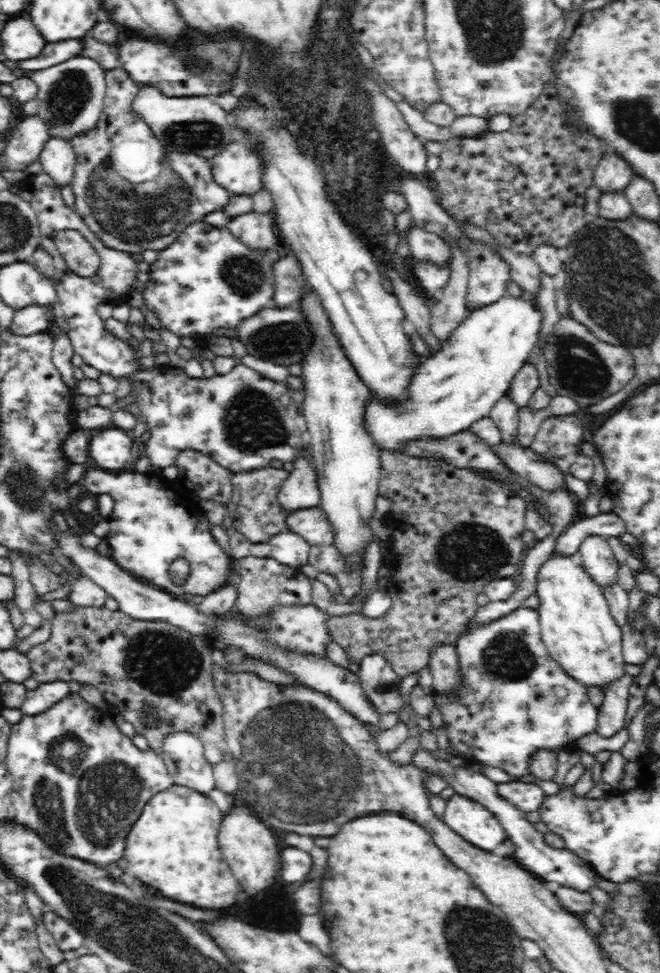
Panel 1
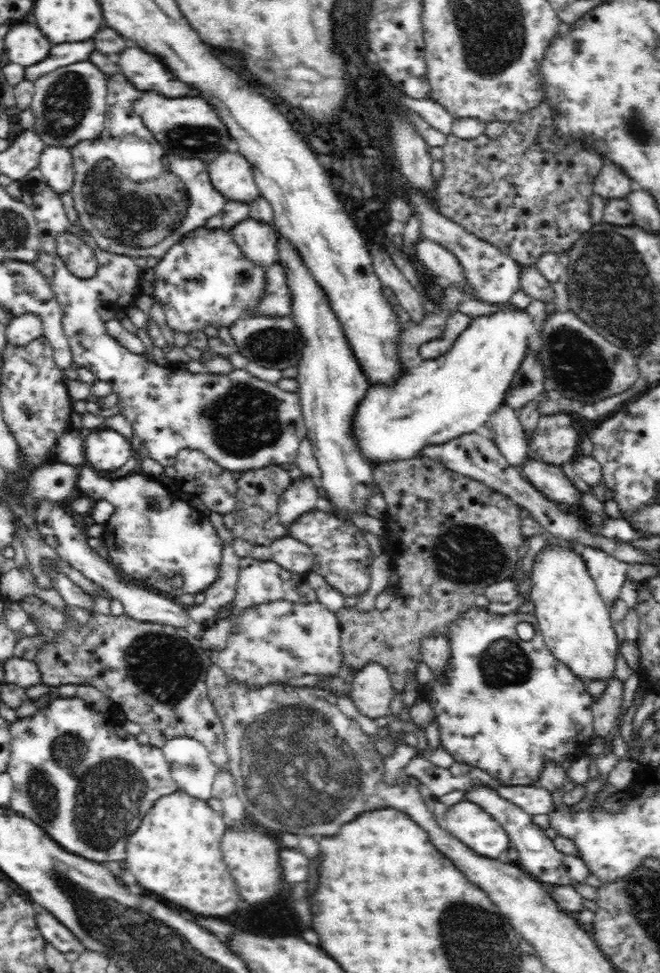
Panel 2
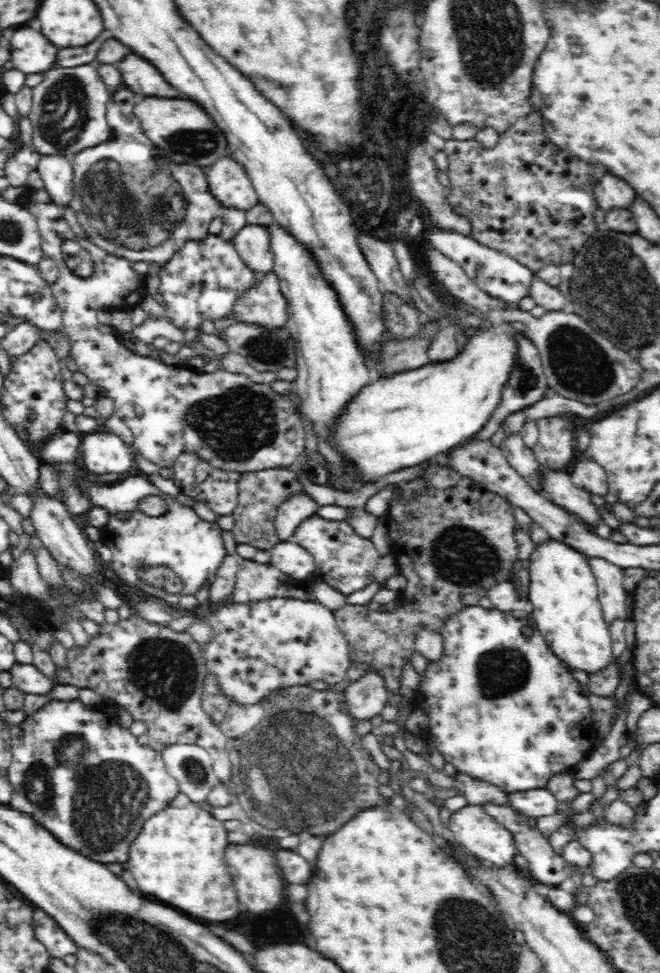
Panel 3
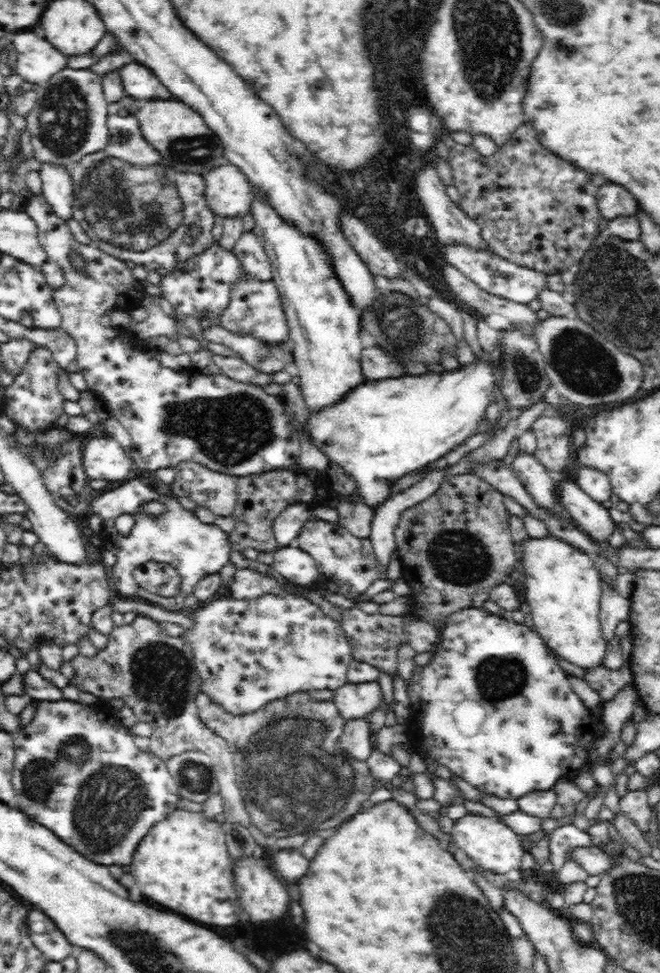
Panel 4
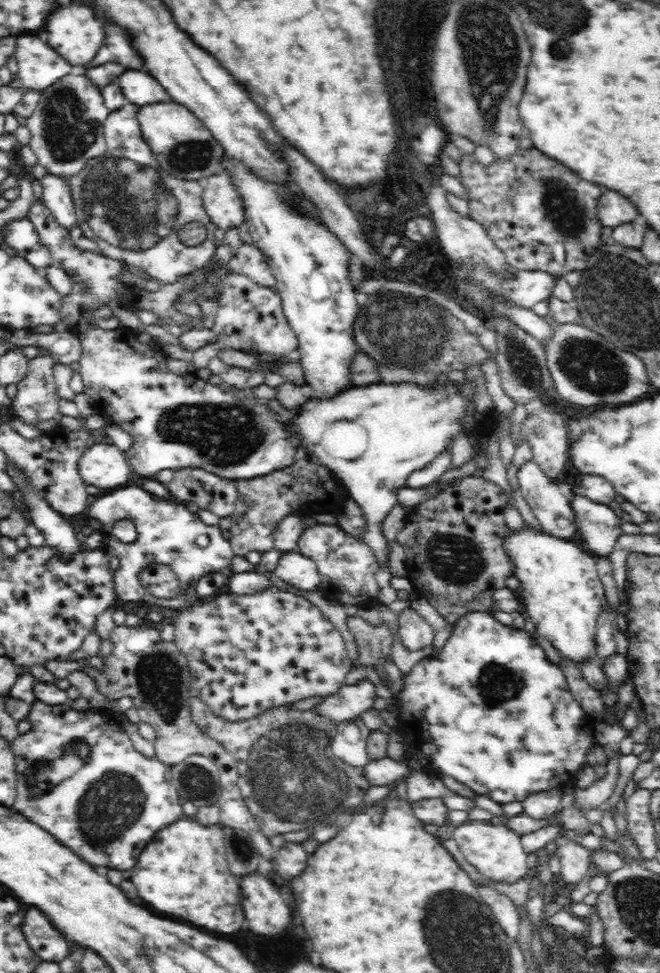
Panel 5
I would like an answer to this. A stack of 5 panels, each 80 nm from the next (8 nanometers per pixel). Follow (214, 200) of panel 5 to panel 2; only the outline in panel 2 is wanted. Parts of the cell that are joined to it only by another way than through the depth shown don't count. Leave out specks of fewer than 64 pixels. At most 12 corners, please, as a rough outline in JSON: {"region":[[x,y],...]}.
{"region":[[220,153],[207,165],[227,201],[259,198],[254,169],[242,153]]}

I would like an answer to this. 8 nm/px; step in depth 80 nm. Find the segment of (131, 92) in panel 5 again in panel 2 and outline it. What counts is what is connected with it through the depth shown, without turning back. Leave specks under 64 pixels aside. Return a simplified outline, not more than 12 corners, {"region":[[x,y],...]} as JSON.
{"region":[[128,48],[115,61],[141,92],[193,95],[158,57]]}

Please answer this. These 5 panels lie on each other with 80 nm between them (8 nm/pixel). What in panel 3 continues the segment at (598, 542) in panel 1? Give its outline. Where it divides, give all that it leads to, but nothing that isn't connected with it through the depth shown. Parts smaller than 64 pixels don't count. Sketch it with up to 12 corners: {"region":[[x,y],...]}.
{"region":[[589,558],[606,624],[628,620],[624,569]]}

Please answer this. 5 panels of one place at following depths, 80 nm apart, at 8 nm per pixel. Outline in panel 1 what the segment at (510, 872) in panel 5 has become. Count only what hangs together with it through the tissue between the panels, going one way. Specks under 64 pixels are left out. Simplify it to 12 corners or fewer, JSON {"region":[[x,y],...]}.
{"region":[[460,793],[443,819],[491,853],[508,839],[492,811]]}

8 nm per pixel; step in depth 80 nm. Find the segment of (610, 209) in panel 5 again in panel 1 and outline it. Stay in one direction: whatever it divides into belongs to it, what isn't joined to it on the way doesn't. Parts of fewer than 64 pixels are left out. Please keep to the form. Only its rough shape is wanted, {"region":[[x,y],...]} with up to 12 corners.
{"region":[[605,148],[593,174],[602,193],[623,192],[632,167]]}

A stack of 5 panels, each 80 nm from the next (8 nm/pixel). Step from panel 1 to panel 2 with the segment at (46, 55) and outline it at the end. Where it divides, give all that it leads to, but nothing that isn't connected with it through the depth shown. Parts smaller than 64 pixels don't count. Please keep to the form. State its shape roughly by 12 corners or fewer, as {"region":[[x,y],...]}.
{"region":[[92,40],[53,45],[50,54],[25,68],[34,82],[47,72],[88,61],[96,52]]}

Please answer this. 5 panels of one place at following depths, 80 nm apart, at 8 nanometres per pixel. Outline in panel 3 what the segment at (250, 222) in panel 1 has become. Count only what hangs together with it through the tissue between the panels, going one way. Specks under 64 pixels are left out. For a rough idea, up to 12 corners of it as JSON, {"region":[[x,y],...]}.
{"region":[[246,225],[232,243],[261,277],[273,270],[268,229]]}

